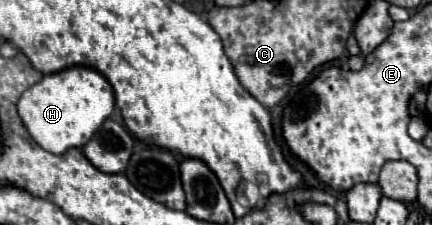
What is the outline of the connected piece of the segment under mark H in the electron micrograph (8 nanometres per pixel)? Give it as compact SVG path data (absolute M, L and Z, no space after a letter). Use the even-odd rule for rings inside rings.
M70 66L70 68L64 68L54 74L44 74L42 80L36 82L34 86L26 88L18 100L18 114L20 114L28 134L32 136L32 140L38 146L42 146L44 150L48 150L52 154L62 154L68 148L82 148L92 138L92 134L102 126L106 116L112 114L112 110L114 110L114 90L112 90L110 82L106 80L104 74L100 74L98 70L88 68L88 66Z

